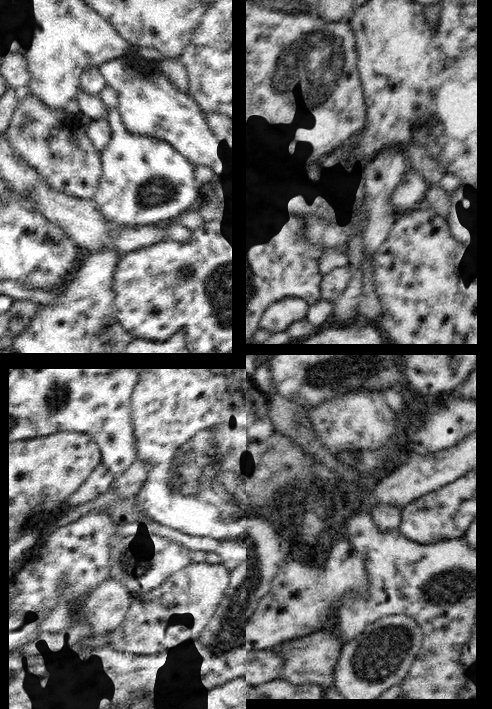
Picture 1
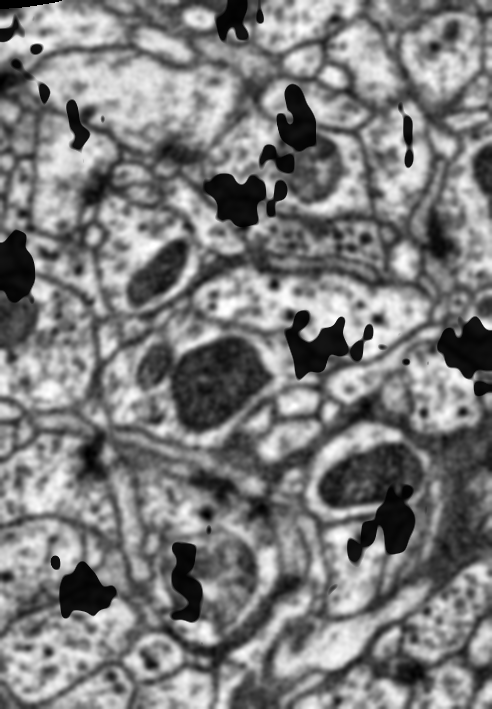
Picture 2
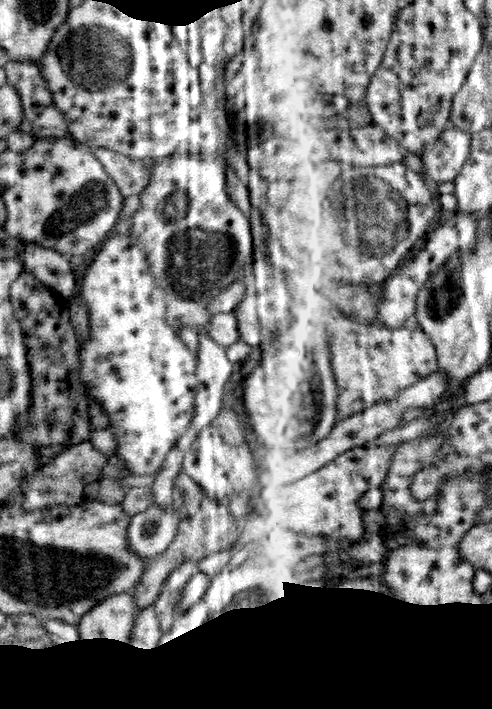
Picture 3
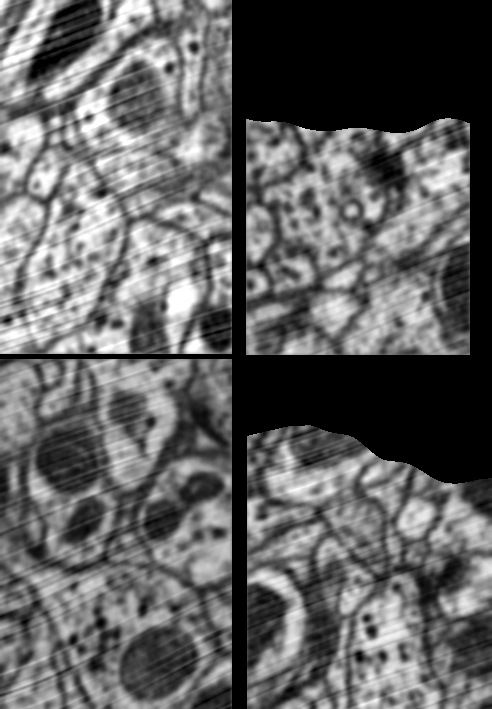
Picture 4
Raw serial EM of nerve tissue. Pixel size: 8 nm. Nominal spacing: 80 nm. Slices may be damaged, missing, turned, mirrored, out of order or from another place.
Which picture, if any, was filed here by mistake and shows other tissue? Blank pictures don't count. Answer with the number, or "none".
none

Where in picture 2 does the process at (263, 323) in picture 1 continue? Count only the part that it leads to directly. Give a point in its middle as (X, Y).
(299, 402)

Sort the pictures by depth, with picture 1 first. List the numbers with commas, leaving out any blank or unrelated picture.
1, 2, 3, 4

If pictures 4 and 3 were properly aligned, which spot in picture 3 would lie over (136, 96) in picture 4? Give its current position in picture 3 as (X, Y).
(377, 218)

